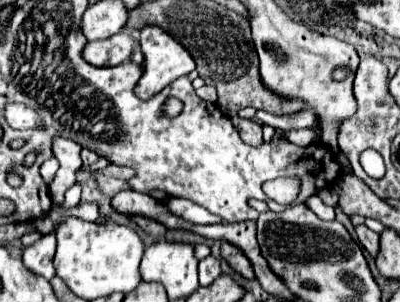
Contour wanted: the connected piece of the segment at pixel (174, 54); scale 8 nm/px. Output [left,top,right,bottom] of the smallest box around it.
[134,27,196,99]

